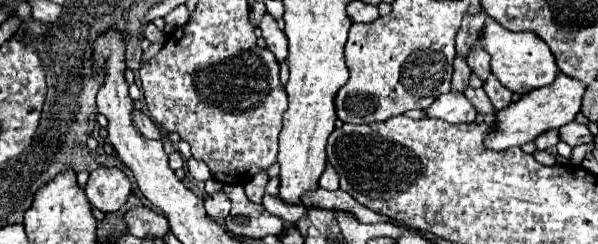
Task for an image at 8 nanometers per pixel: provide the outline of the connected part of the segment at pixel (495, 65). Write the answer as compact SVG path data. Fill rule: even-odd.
M488 18L482 30L482 42L486 46L486 52L492 56L492 72L502 82L502 86L516 94L526 94L530 90L548 86L558 76L558 66L550 48L532 32L508 32L498 22Z

